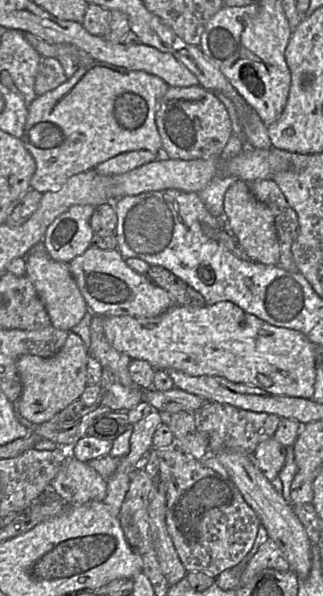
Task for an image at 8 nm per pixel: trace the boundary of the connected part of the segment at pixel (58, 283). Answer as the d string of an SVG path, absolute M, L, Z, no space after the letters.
M47 251L29 254L25 259L26 275L32 281L43 302L51 324L57 329L71 331L89 310L85 298L69 270L68 263L54 260Z

